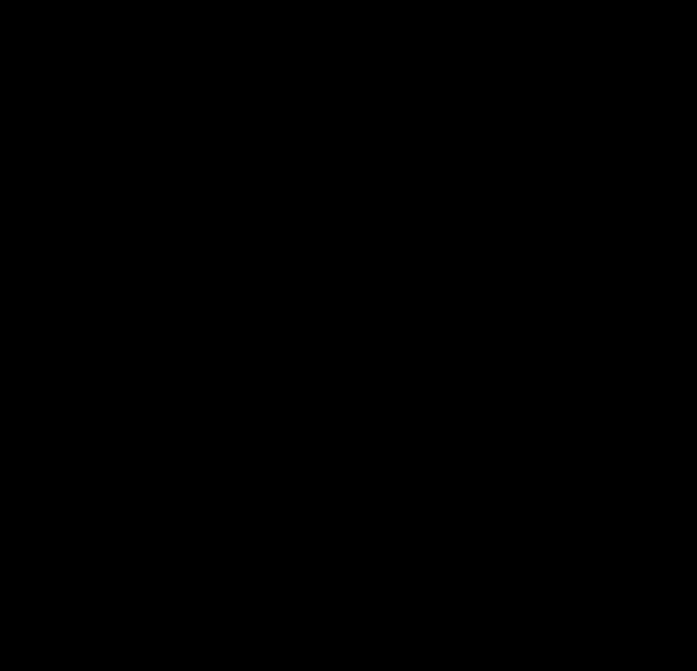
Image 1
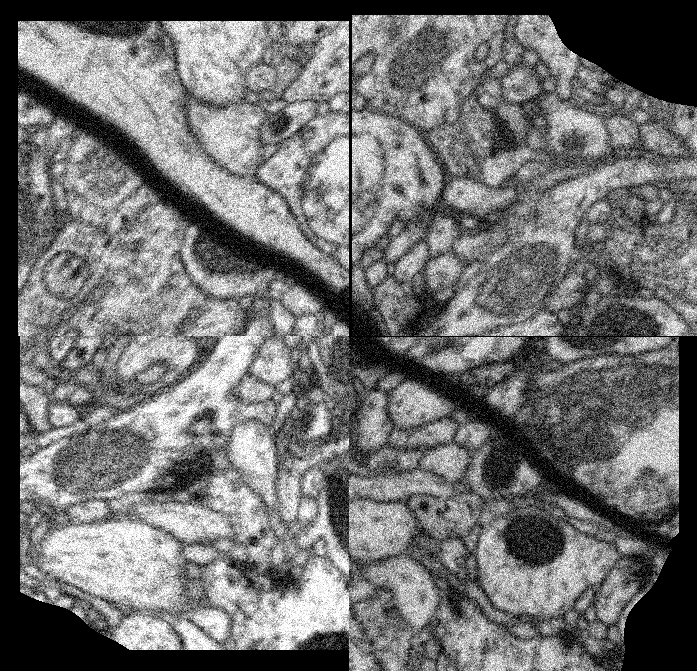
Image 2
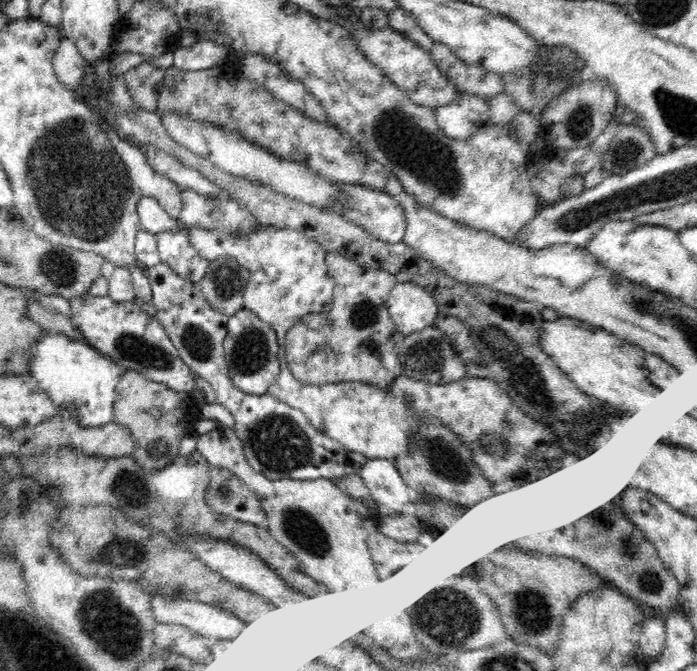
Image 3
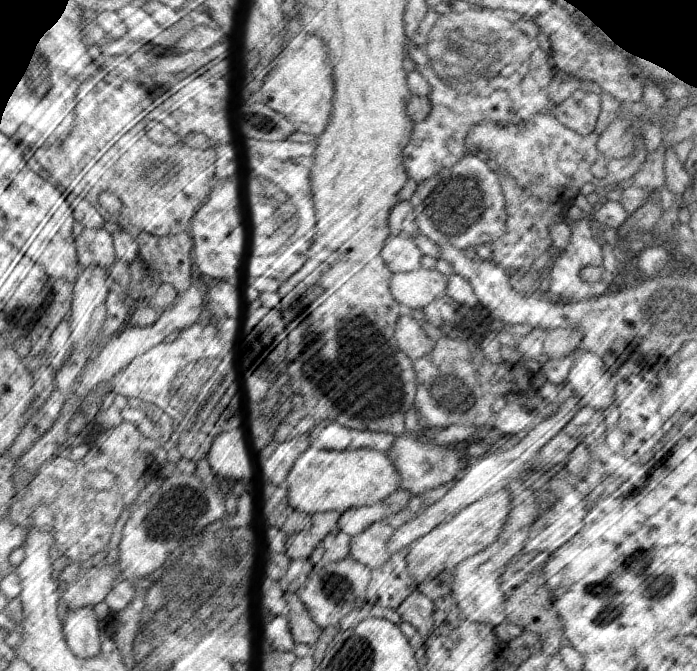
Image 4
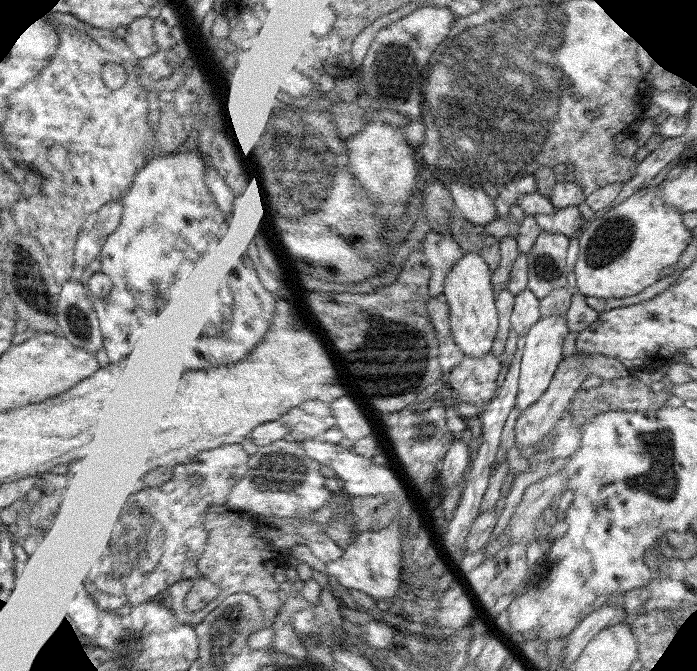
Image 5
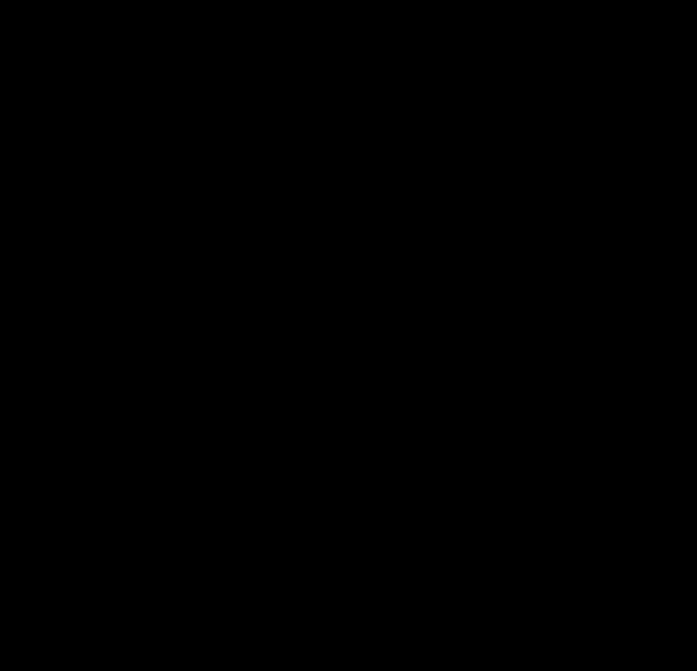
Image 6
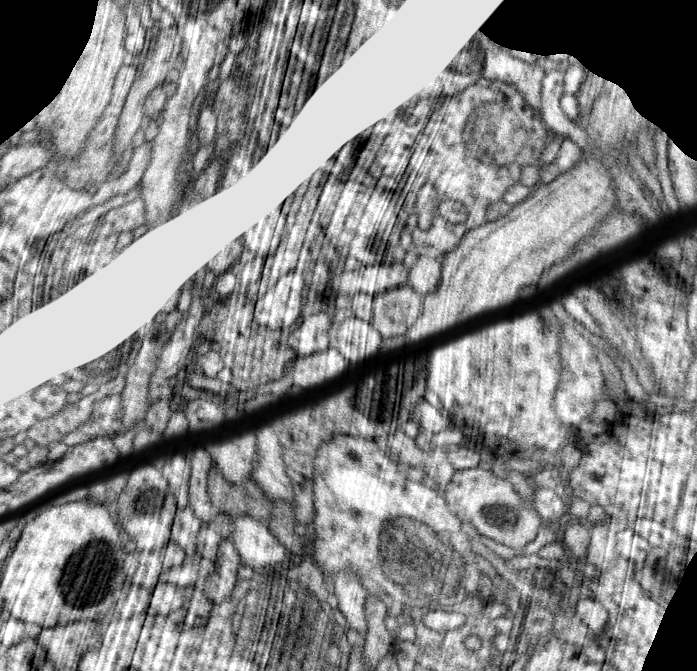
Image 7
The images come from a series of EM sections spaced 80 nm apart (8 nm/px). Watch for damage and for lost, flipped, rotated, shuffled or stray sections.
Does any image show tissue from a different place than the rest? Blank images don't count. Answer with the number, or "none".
3

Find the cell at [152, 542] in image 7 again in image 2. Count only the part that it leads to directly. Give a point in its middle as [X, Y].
[511, 467]

